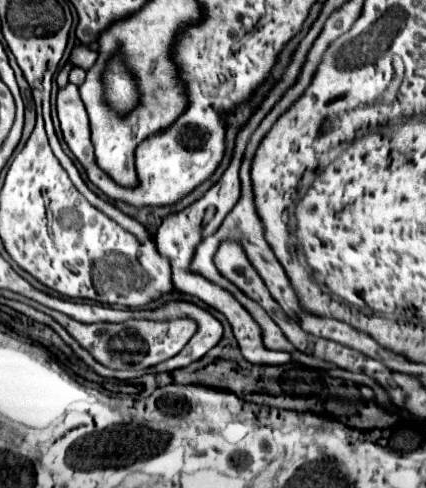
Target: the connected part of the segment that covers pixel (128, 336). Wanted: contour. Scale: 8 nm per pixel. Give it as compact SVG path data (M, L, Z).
M47 310L49 316L53 316L67 332L85 348L93 354L95 360L109 368L147 368L153 364L159 364L163 360L173 358L183 350L187 340L197 332L197 322L189 316L185 318L173 318L165 322L153 322L153 320L127 320L121 324L111 324L111 322L99 322L99 324L83 324L67 314Z

